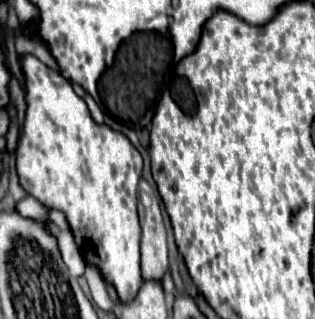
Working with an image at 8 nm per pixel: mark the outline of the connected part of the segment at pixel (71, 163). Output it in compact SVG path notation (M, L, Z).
M34 55L22 59L22 71L26 77L26 123L24 135L18 141L18 175L28 195L40 199L46 207L54 207L66 213L78 249L84 251L86 263L100 269L106 281L114 283L122 303L136 299L142 277L140 277L140 225L136 213L136 187L142 173L142 157L134 145L106 125L96 125L90 117L86 103L74 93L72 85L54 69L46 67Z

